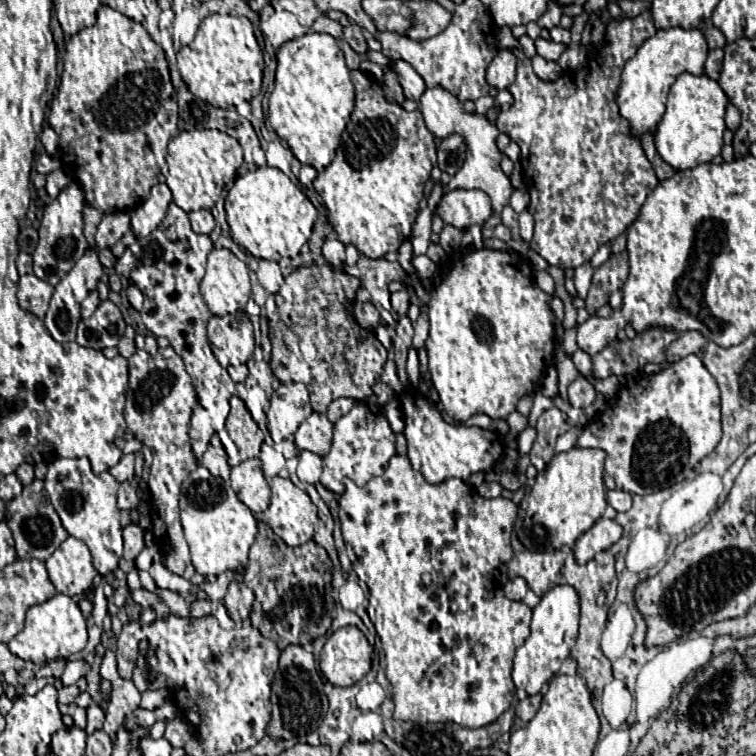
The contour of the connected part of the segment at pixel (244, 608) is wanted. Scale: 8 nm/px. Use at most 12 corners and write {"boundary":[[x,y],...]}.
{"boundary":[[243,581],[229,585],[223,603],[237,625],[249,617],[253,599]]}

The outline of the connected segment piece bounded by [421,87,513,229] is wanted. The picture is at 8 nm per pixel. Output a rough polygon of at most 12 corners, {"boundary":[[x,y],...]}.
{"boundary":[[441,87],[427,89],[421,113],[433,135],[463,135],[465,165],[443,191],[481,189],[501,223],[513,193],[501,171],[499,135]]}

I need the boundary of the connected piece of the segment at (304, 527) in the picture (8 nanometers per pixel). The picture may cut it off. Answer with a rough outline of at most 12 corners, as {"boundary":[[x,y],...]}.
{"boundary":[[271,479],[263,521],[289,547],[315,533],[317,507],[289,479]]}

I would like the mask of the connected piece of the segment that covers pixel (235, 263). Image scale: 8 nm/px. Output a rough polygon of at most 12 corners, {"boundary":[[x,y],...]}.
{"boundary":[[213,249],[201,295],[213,315],[245,309],[249,267]]}

